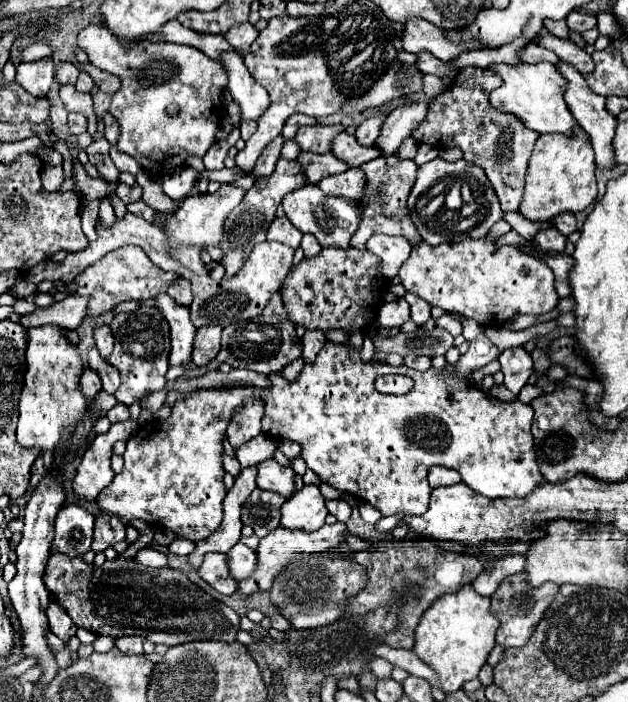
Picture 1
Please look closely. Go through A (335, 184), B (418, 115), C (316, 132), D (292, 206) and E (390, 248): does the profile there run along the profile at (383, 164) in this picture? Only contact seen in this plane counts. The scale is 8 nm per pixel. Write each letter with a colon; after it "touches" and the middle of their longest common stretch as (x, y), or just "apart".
A: touches (365, 184)
B: touches (388, 156)
C: apart
D: touches (359, 222)
E: touches (388, 234)

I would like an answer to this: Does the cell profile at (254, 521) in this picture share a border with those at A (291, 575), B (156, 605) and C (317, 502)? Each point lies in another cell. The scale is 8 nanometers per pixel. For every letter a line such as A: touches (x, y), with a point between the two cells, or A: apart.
A: apart
B: apart
C: touches (281, 512)

